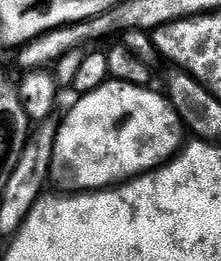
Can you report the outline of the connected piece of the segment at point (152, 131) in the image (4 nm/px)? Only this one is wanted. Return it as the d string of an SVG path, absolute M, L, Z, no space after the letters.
M109 79L98 90L83 93L60 120L51 183L68 194L99 192L168 163L185 143L186 129L167 95L152 91Z

